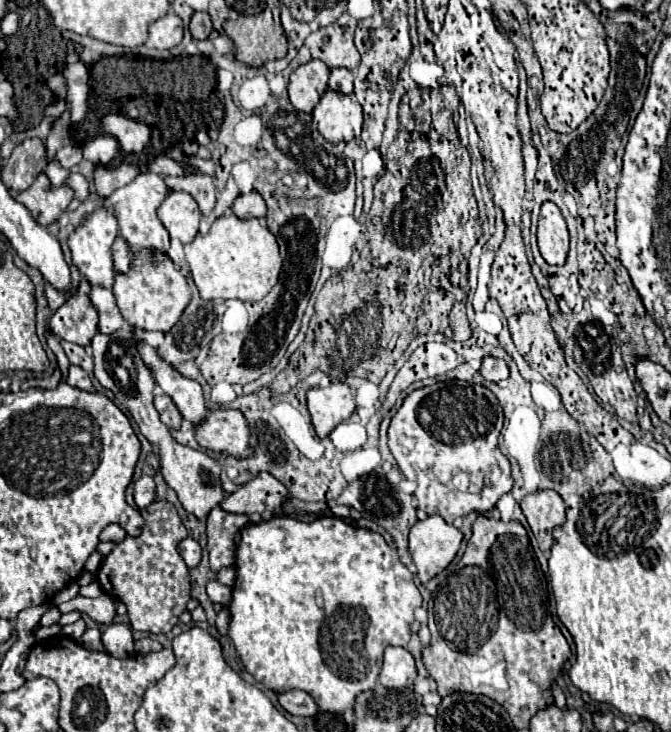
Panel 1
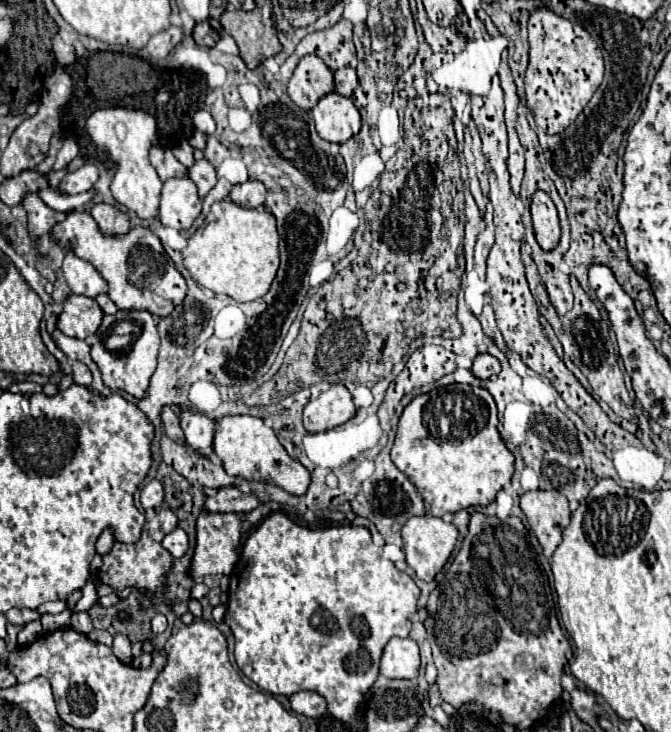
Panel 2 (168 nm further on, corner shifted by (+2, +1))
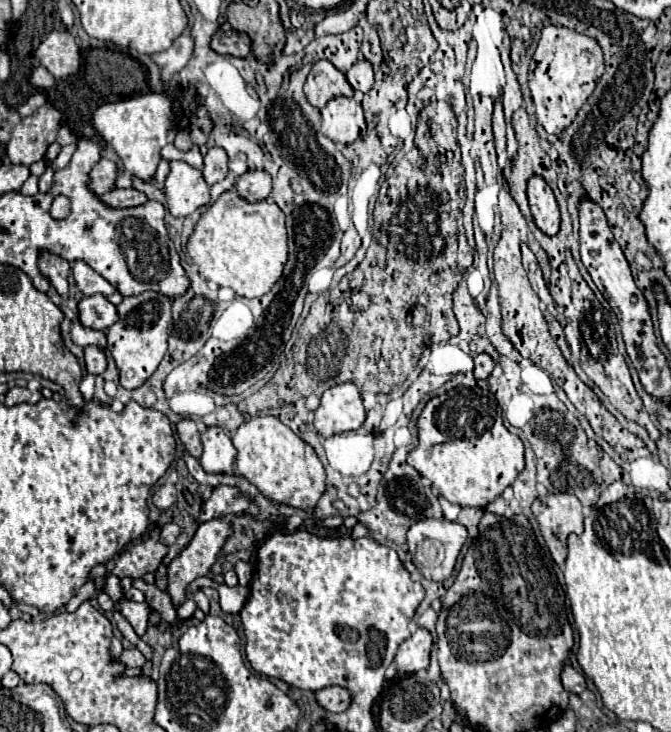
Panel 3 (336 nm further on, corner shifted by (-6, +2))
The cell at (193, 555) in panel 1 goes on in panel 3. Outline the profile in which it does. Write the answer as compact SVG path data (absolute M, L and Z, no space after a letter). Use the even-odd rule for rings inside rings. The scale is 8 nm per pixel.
M165 523L165 525L161 525L159 541L165 543L165 545L171 545L171 543L177 539L179 533L181 533L181 527L179 527L179 525L175 525L175 523Z

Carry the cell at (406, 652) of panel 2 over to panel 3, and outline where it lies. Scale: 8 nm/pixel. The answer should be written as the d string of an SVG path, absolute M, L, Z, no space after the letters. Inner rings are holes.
M417 627L417 631L413 631L411 637L399 645L399 651L395 655L397 669L403 673L417 673L421 669L427 669L431 647L433 647L431 633L423 627Z

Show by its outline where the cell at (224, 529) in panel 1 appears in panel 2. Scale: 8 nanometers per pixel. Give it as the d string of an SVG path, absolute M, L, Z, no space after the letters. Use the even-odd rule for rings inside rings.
M201 512L201 516L197 518L197 546L195 546L191 574L195 578L205 574L231 574L239 558L237 546L241 540L241 528L243 528L243 520L237 514Z

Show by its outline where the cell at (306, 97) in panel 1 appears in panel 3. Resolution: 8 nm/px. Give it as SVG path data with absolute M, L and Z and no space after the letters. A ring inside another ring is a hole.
M317 61L307 77L305 95L309 103L321 109L333 97L353 97L355 91L349 85L347 77L329 61Z

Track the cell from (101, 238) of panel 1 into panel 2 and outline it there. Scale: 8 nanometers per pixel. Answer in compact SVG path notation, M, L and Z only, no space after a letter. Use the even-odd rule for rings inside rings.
M73 248L67 252L67 256L63 260L63 274L65 274L69 288L75 294L95 298L95 296L107 292L105 278L97 272L97 268L89 260L79 258Z

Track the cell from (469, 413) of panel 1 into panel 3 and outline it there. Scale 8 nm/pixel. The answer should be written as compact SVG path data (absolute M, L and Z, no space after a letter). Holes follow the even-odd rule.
M455 387L433 397L425 405L417 429L419 445L409 453L407 463L423 477L429 477L441 497L461 507L485 507L525 467L523 443L503 425L501 407L489 391Z

